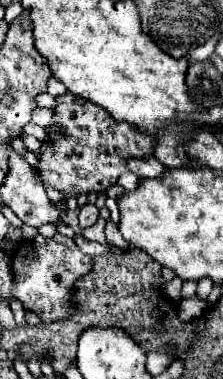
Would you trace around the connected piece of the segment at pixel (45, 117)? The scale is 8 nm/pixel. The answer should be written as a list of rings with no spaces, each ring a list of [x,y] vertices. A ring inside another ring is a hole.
[[[36,108],[34,112],[32,112],[32,122],[34,124],[38,124],[38,126],[42,126],[42,128],[54,128],[54,116],[52,116],[52,110],[48,110],[48,108]]]

